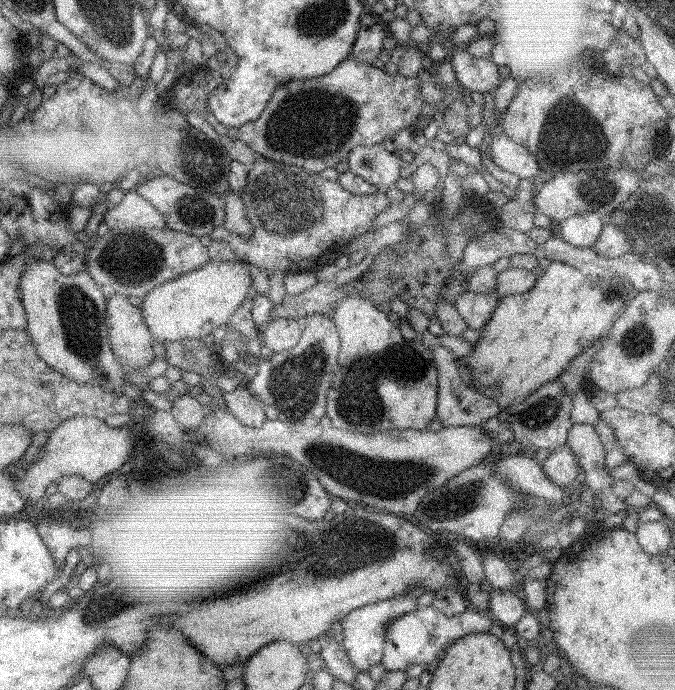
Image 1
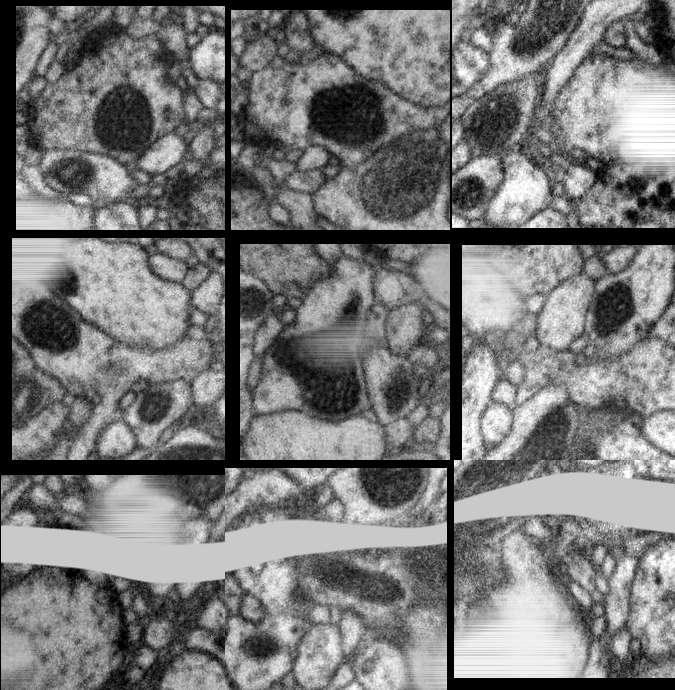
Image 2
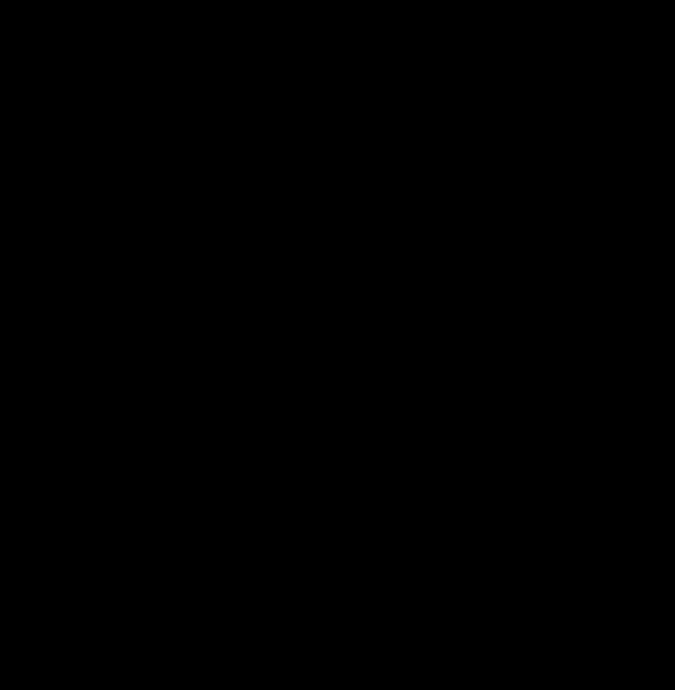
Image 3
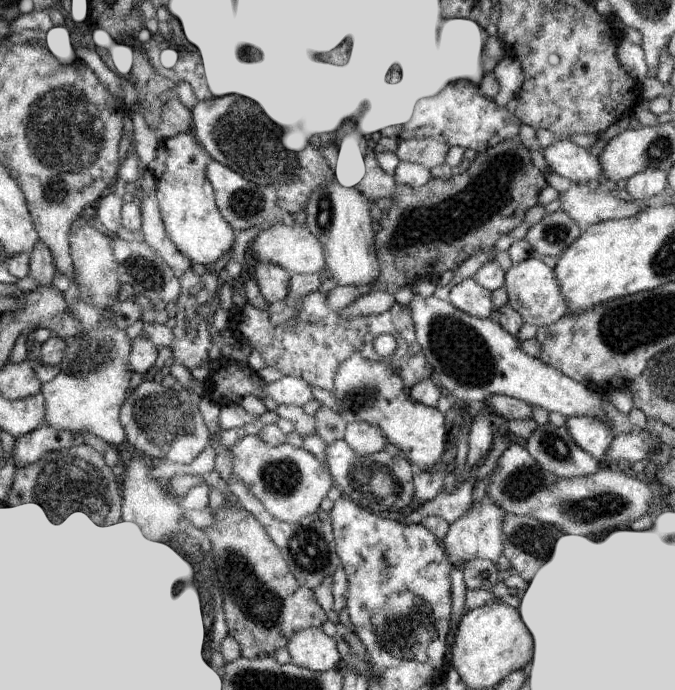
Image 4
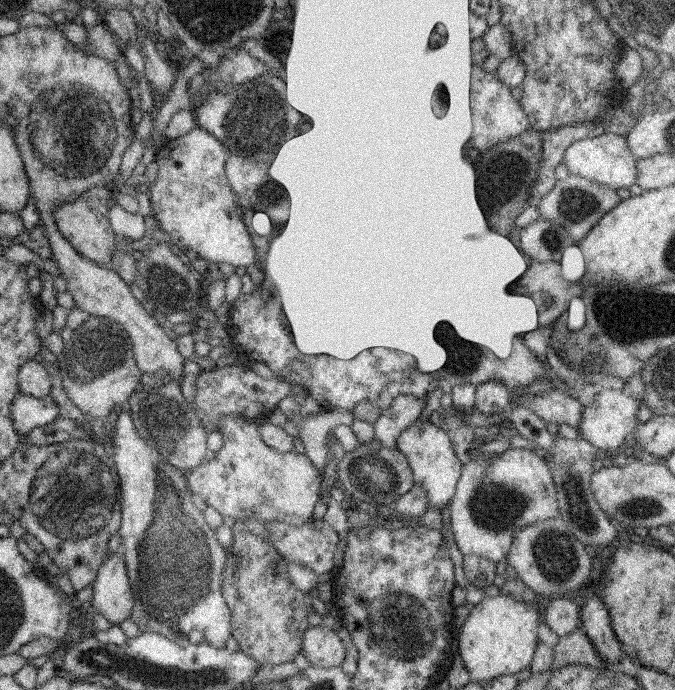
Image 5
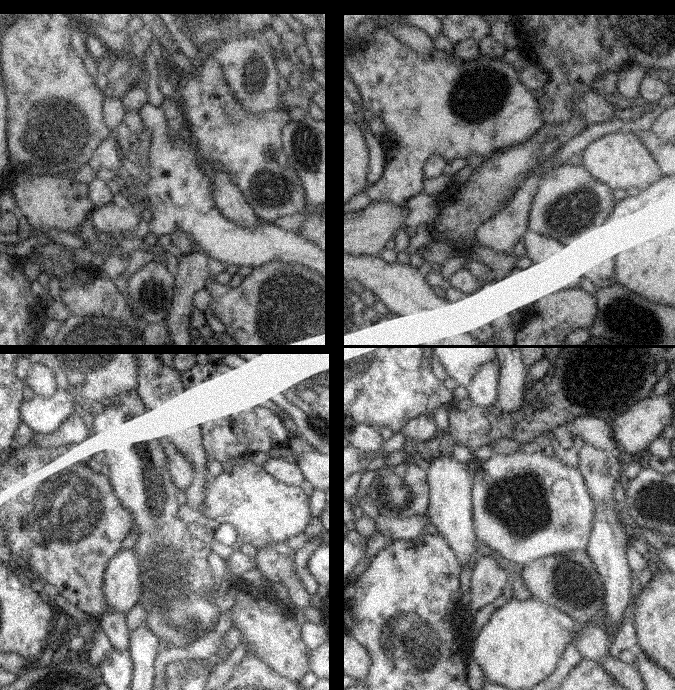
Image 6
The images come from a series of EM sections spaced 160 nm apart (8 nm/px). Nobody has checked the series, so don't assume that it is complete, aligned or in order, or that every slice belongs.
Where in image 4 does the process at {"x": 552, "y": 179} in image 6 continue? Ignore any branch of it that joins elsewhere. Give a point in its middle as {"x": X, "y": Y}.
{"x": 586, "y": 207}

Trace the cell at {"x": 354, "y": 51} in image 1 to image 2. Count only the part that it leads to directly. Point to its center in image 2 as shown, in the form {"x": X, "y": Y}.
{"x": 296, "y": 25}

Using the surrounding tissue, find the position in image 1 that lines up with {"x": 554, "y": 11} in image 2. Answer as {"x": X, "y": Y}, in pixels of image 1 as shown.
{"x": 122, "y": 35}

